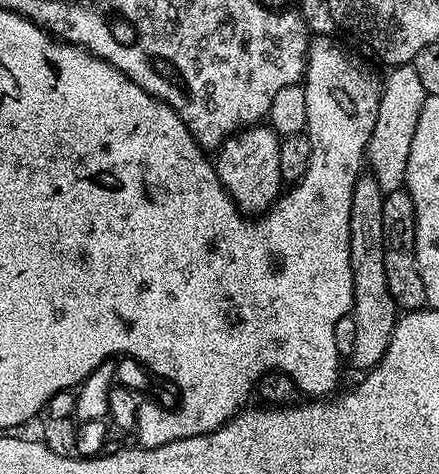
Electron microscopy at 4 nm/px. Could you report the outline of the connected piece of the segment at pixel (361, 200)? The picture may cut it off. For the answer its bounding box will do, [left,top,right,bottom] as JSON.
[349,183,397,366]

